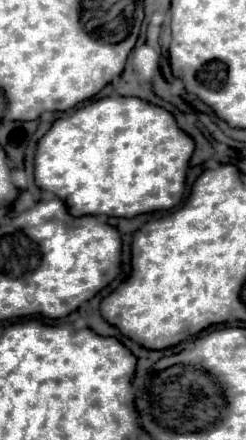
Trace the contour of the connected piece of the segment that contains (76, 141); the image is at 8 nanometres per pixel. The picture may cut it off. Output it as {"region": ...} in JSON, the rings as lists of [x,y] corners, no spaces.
{"region":[[[111,95],[91,101],[79,107],[73,115],[61,117],[53,123],[51,131],[37,145],[35,183],[39,189],[51,191],[63,199],[73,217],[137,217],[151,211],[173,209],[181,201],[193,149],[195,141],[179,129],[175,117],[163,107],[151,105],[139,97]]]}

